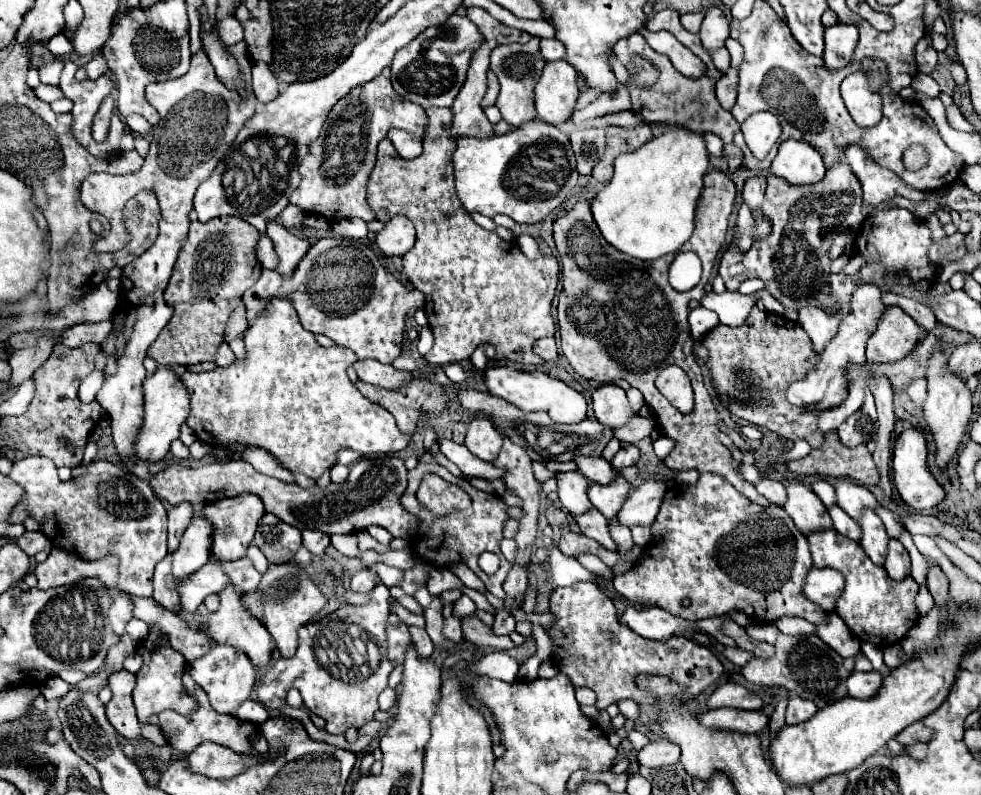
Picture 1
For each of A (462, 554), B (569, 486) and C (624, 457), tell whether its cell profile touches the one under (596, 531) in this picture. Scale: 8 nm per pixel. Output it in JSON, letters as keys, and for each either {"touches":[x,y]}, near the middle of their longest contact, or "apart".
{"A":"apart","B":{"touches":[584,513]},"C":"apart"}

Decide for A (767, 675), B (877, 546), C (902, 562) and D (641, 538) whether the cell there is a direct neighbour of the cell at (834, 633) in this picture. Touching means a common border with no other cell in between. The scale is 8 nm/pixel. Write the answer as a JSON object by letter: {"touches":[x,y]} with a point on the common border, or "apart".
{"A":{"touches":[829,646]},"B":"apart","C":"apart","D":"apart"}

